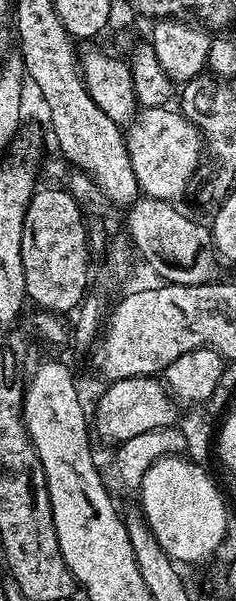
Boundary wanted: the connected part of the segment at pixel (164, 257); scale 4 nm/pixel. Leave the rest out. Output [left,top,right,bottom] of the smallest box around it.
[128,197,220,286]

